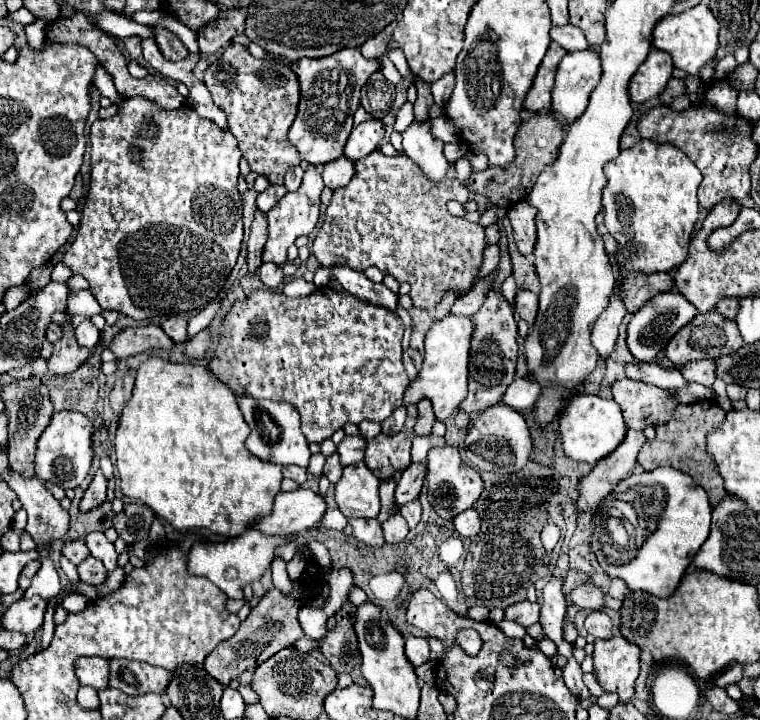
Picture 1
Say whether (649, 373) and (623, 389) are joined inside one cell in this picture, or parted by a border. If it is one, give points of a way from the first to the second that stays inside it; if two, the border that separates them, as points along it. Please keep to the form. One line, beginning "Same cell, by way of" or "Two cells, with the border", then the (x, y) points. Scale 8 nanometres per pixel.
Two cells, with the border (627, 377), (629, 377), (631, 380), (636, 380), (637, 382), (644, 382), (645, 384), (650, 384), (651, 386), (657, 386), (657, 388), (672, 389)

